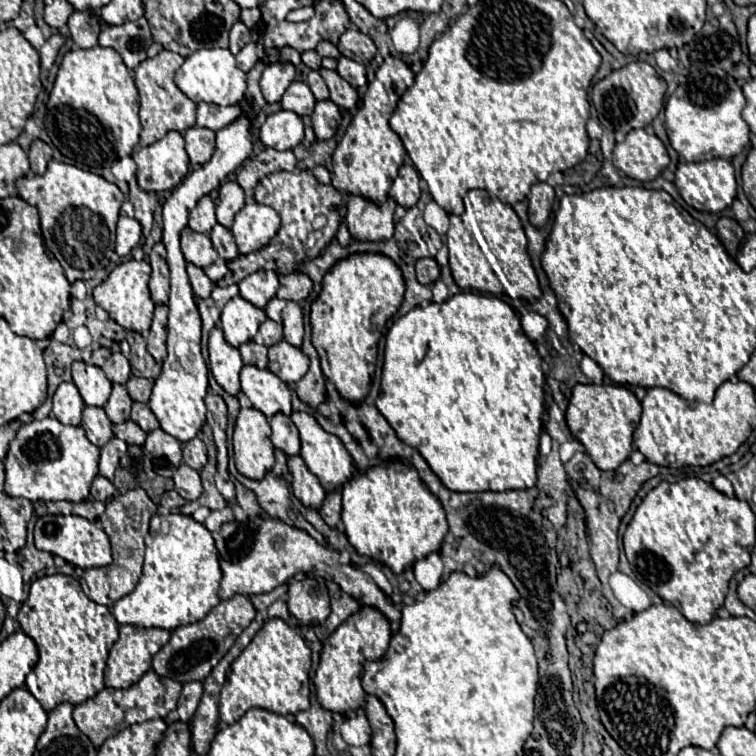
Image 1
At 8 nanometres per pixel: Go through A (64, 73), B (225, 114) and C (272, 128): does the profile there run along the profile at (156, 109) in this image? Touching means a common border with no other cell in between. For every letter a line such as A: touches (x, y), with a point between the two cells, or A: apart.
A: touches (138, 108)
B: touches (196, 114)
C: apart

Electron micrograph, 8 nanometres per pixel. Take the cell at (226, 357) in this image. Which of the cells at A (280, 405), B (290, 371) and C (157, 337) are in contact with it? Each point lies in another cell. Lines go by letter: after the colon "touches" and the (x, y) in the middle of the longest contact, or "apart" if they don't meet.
A: touches (239, 377)
B: apart
C: apart

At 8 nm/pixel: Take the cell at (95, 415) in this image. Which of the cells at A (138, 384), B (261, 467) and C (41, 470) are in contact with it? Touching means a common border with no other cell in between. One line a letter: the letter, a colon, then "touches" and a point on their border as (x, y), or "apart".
A: apart
B: apart
C: touches (88, 438)

